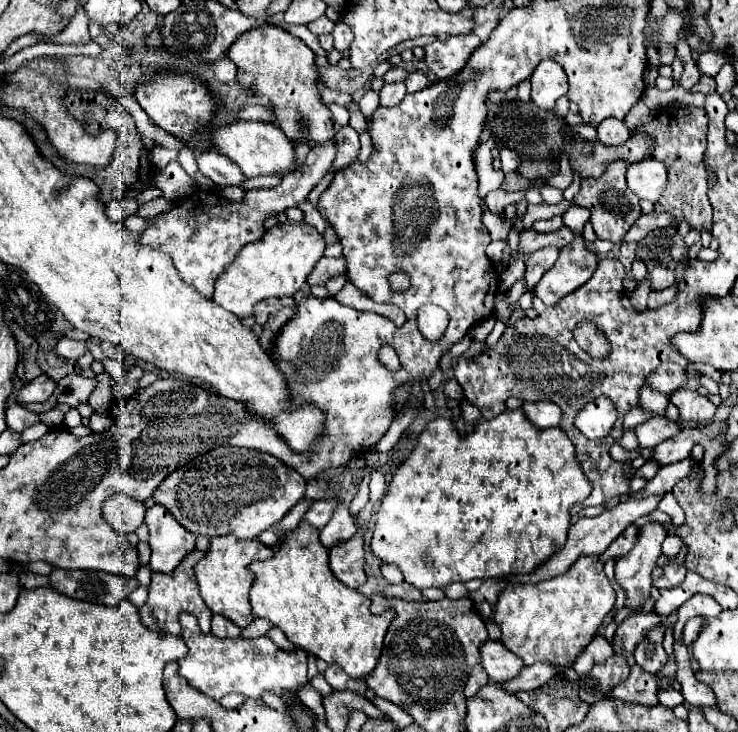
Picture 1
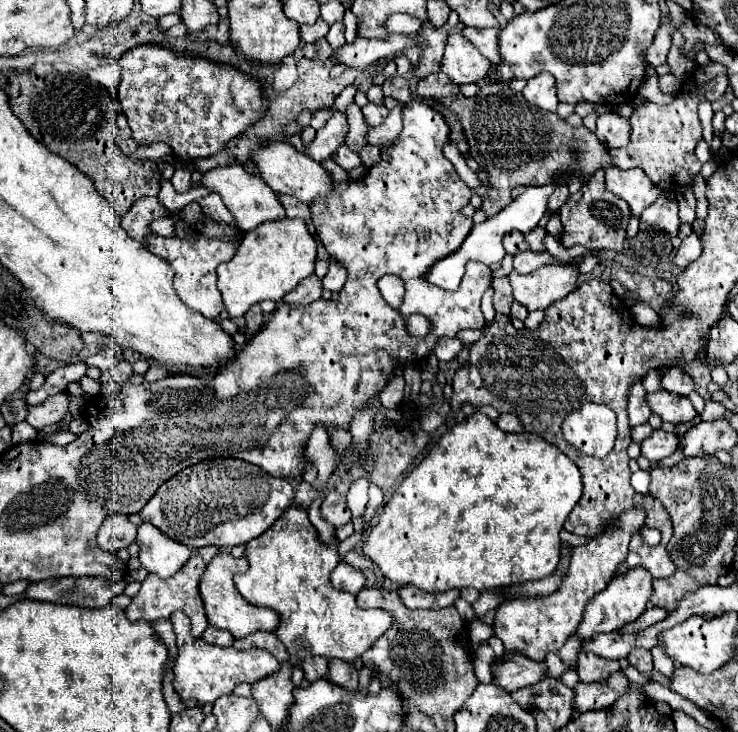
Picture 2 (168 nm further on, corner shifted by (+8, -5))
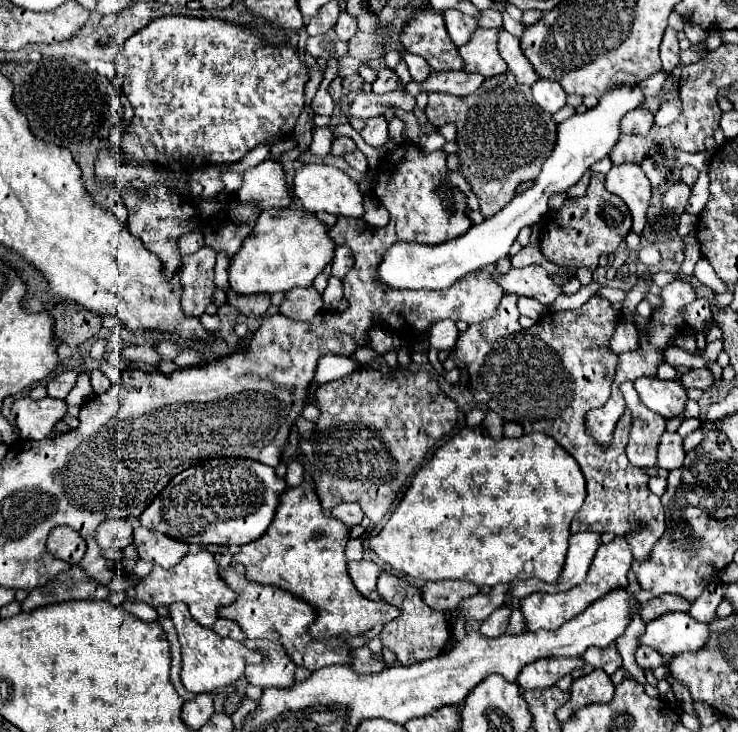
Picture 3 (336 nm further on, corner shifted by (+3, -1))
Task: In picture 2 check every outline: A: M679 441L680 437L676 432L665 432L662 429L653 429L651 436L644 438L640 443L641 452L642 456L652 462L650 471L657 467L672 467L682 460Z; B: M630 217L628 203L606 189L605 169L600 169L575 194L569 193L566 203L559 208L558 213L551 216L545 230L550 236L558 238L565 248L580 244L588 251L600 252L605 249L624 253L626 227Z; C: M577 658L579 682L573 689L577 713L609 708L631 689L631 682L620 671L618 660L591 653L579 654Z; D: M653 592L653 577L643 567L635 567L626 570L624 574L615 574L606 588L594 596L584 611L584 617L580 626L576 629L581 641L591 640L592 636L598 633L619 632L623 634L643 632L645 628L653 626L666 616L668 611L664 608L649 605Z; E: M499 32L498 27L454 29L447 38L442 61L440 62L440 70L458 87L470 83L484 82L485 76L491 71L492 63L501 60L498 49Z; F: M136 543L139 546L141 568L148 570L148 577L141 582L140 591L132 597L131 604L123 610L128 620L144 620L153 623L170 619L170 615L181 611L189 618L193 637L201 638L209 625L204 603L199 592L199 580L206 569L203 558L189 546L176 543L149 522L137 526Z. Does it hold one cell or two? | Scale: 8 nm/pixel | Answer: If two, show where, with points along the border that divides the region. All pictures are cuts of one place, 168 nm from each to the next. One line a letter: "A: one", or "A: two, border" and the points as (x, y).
A: two, border (679, 448), (670, 455), (664, 456), (652, 463)
B: two, border (556, 213), (563, 225), (560, 238)
C: two, border (619, 671), (614, 671), (605, 679), (599, 681), (579, 681)
D: two, border (648, 604), (638, 617), (626, 623), (617, 631)
E: two, border (460, 30), (481, 53), (484, 53), (493, 62)
F: two, border (194, 551), (168, 577), (163, 578), (156, 573), (149, 573)

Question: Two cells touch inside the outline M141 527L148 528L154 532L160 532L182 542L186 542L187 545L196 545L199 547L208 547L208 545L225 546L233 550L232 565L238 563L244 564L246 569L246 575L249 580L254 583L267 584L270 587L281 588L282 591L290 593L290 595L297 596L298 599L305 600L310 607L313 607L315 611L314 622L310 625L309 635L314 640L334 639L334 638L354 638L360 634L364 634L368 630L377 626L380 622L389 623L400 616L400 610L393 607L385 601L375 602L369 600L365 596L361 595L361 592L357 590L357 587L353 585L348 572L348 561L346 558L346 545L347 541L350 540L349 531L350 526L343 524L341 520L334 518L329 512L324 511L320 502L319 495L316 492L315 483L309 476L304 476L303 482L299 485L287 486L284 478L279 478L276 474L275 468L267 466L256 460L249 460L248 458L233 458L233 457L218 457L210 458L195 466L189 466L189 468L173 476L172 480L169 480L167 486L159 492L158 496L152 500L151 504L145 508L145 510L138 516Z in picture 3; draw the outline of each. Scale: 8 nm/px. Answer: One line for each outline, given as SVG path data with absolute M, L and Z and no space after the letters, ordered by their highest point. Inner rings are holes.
M233 457L210 458L173 476L138 518L141 527L186 542L187 545L195 544L199 547L218 545L235 549L253 543L253 540L258 540L264 535L269 524L272 524L281 492L285 491L286 486L284 478L277 476L275 468L256 460Z
M304 476L303 482L300 482L299 485L286 486L285 491L281 492L272 524L269 524L264 535L261 535L258 540L253 540L253 543L233 550L232 565L244 564L249 580L281 588L282 591L305 600L305 603L313 607L315 617L309 628L309 635L312 639L354 638L354 636L371 630L380 622L392 622L400 616L400 610L385 601L375 602L365 598L353 585L346 558L346 545L350 540L350 530L350 526L346 526L341 520L324 511L316 492L315 483L309 476Z

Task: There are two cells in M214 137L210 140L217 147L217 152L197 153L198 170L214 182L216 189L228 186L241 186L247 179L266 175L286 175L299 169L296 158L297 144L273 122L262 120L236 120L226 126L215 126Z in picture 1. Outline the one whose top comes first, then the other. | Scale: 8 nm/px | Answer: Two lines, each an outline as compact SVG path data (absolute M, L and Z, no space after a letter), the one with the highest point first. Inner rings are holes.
M236 120L226 126L215 126L213 130L216 131L216 135L210 135L210 140L217 147L217 152L232 159L232 162L250 178L262 175L285 176L299 169L299 159L295 155L297 144L273 122Z
M219 152L197 153L198 170L214 182L216 189L228 186L241 186L249 176L245 175L232 159Z

